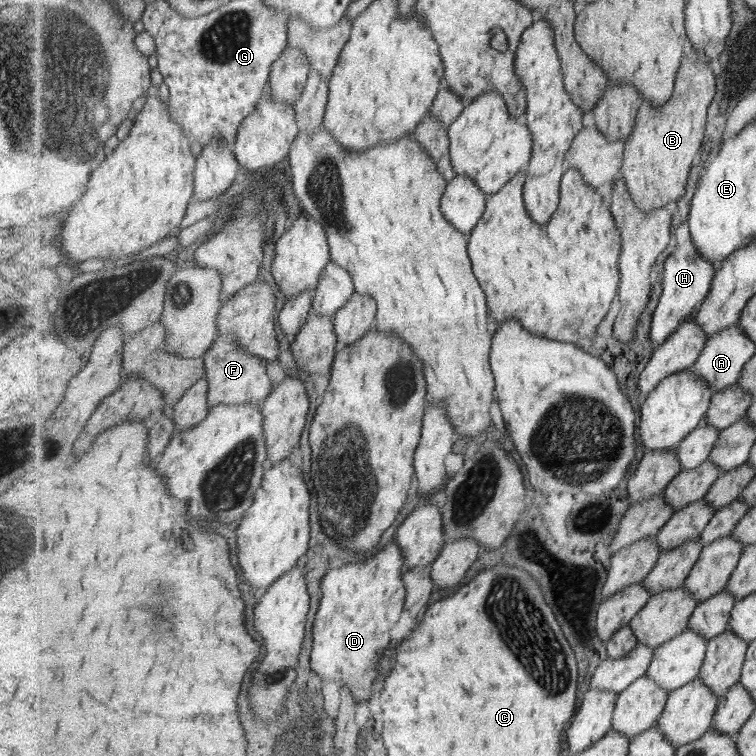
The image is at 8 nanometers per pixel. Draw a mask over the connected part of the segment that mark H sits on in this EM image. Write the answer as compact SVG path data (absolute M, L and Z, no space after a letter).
M692 238L685 241L679 249L675 249L667 257L661 283L662 293L658 307L653 313L649 331L655 349L665 344L665 341L676 332L688 316L697 313L697 309L704 303L712 290L717 269L715 264L698 252Z

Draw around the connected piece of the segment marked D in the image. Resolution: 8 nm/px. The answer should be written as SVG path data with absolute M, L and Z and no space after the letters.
M394 537L388 545L375 550L375 554L372 556L367 556L359 562L355 560L355 562L342 564L338 568L329 569L321 581L322 598L312 630L311 669L324 682L334 680L339 686L346 685L357 704L364 703L371 698L371 686L373 686L375 678L379 676L383 652L391 642L389 630L399 622L401 612L406 605L407 590L405 590L401 579L405 563L404 550Z

